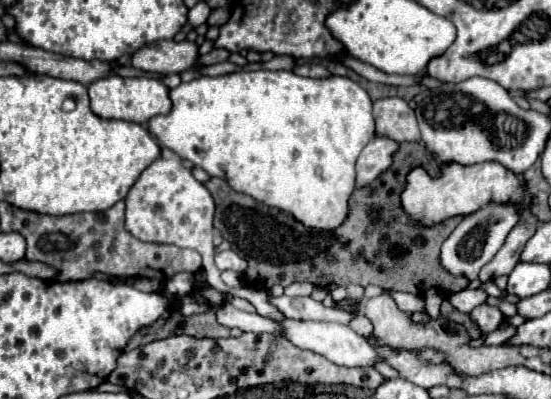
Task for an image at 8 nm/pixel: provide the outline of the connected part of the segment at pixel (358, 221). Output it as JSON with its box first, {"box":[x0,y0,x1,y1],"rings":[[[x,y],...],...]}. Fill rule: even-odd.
{"box":[205,144,469,296],"rings":[[[401,144],[397,156],[393,156],[393,164],[369,186],[357,188],[353,192],[351,210],[345,224],[337,230],[331,230],[329,236],[327,232],[315,232],[311,228],[305,228],[291,214],[263,206],[251,196],[231,190],[229,184],[221,178],[209,178],[205,182],[205,188],[211,192],[217,206],[213,226],[221,232],[225,240],[231,242],[231,250],[235,250],[243,260],[249,258],[243,282],[249,282],[251,288],[263,290],[265,286],[265,290],[269,290],[273,284],[279,284],[279,280],[285,288],[301,280],[321,288],[333,282],[337,286],[377,284],[381,288],[411,292],[417,296],[421,296],[427,288],[435,286],[443,288],[441,294],[447,296],[451,292],[463,290],[469,284],[465,278],[451,276],[439,264],[439,248],[449,232],[453,232],[453,228],[461,222],[461,218],[451,218],[445,224],[431,228],[421,228],[407,218],[401,208],[399,194],[405,184],[405,174],[415,166],[425,166],[429,174],[439,174],[433,154],[425,152],[425,144]]]}

